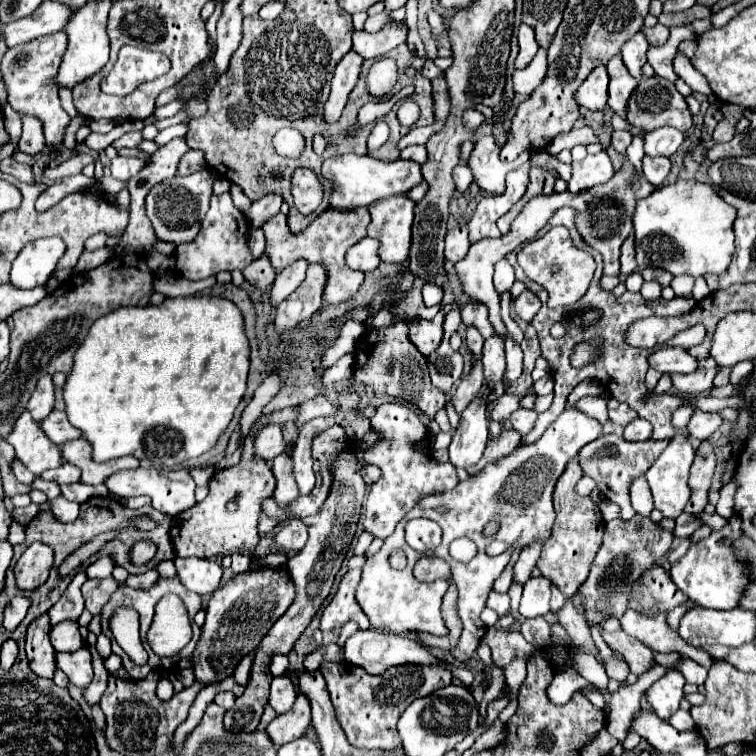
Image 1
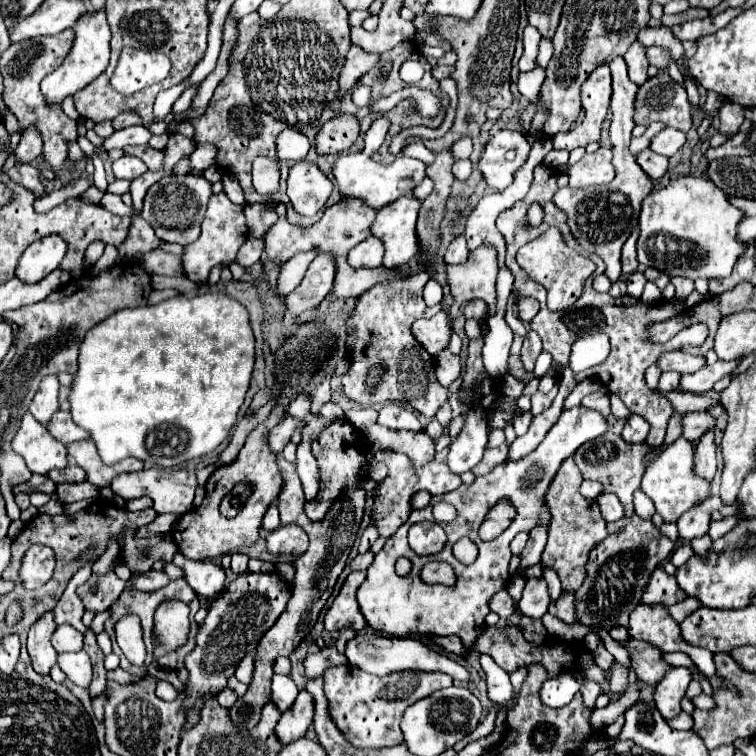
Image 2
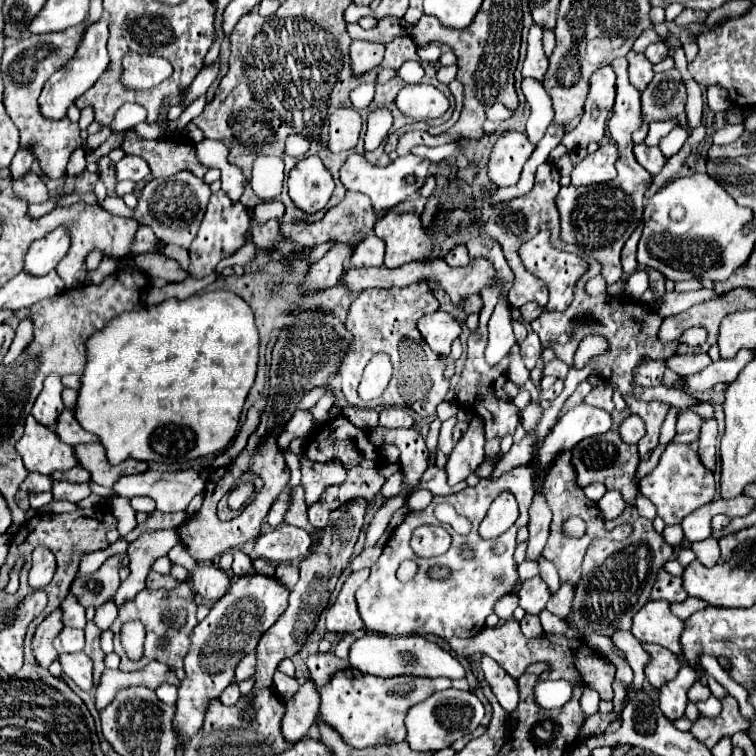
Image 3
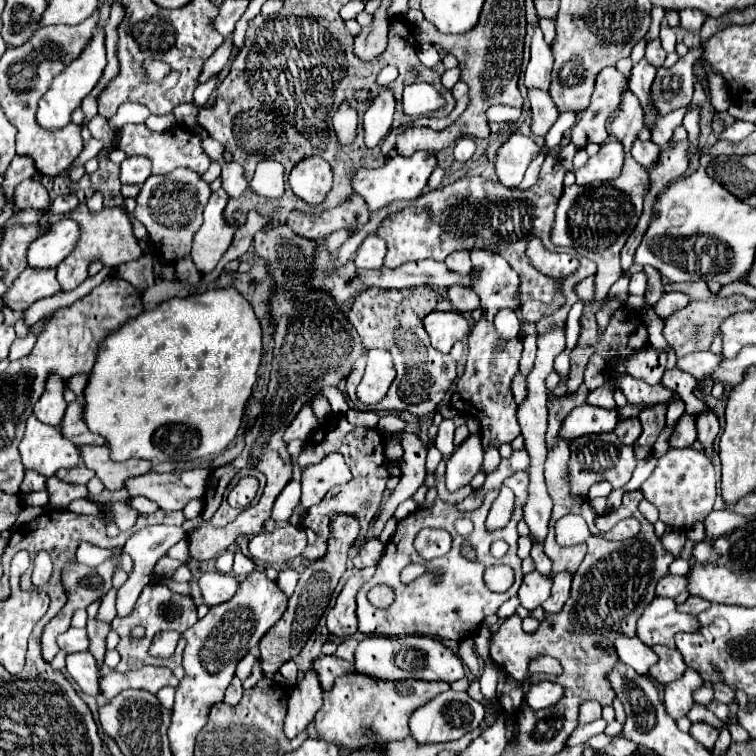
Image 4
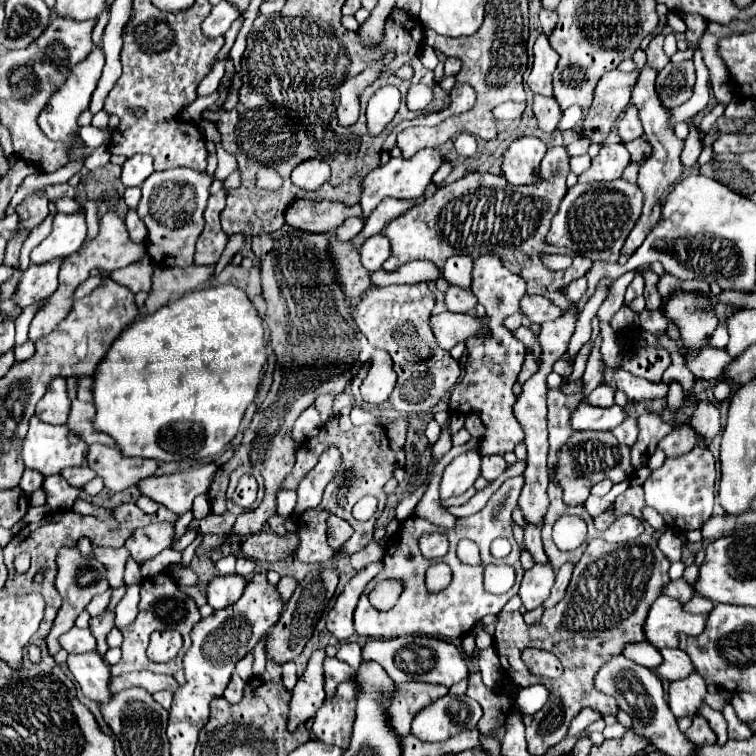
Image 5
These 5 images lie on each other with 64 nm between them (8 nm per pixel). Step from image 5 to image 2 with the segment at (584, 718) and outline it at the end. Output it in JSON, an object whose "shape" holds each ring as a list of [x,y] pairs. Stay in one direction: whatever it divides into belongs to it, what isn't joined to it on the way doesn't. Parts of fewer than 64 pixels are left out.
{"shape":[[[582,682],[582,686],[580,686],[580,694],[582,694],[582,698],[584,698],[584,704],[588,706],[588,708],[594,708],[594,702],[596,702],[596,698],[598,698],[598,694],[600,694],[602,690],[600,690],[600,686],[596,684],[596,682]]]}

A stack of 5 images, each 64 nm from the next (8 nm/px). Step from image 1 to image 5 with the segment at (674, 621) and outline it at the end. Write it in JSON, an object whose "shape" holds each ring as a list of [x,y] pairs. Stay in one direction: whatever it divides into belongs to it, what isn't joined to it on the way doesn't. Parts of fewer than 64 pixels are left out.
{"shape":[[[696,594],[694,600],[690,600],[690,602],[684,604],[684,610],[692,612],[692,614],[708,614],[712,608],[714,608],[714,602],[708,600],[708,598],[704,598],[704,596],[700,596],[700,594]]]}

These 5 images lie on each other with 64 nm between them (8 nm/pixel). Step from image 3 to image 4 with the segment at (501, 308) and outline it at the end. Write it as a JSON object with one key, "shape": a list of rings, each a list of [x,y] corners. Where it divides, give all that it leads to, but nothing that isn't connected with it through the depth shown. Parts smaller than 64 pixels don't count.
{"shape":[[[502,310],[494,316],[494,328],[504,340],[512,340],[520,334],[520,320],[512,310]]]}

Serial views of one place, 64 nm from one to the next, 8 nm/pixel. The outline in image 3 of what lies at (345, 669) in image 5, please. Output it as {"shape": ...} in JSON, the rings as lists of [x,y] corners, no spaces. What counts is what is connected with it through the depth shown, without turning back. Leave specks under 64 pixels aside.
{"shape":[[[330,650],[330,652],[326,652],[326,654],[314,654],[314,656],[310,656],[310,658],[306,660],[306,666],[308,666],[310,680],[312,680],[318,688],[322,688],[324,684],[328,684],[330,676],[332,676],[334,672],[344,670],[344,668],[348,668],[350,664],[348,664],[348,660],[338,658],[338,656]]]}

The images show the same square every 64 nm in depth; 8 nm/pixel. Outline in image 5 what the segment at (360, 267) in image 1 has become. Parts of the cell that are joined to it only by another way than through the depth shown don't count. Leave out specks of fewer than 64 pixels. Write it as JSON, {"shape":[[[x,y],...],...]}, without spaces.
{"shape":[[[376,234],[372,238],[368,238],[362,248],[360,248],[360,262],[366,270],[374,272],[380,270],[384,260],[390,256],[390,242],[386,236]]]}

